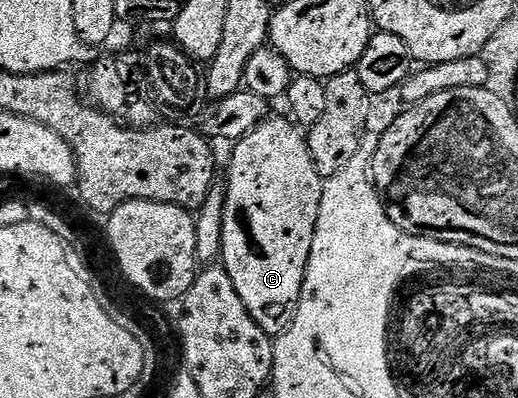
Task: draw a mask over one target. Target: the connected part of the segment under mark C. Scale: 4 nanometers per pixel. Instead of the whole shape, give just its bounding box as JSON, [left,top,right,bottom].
[220,117,325,336]

